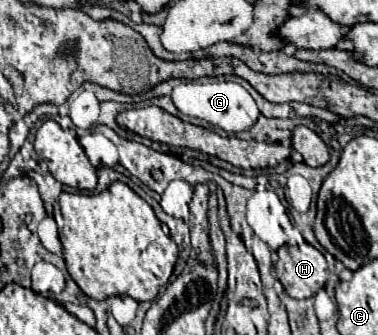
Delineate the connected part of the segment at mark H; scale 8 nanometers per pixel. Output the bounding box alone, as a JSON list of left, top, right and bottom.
[275,244,329,300]

